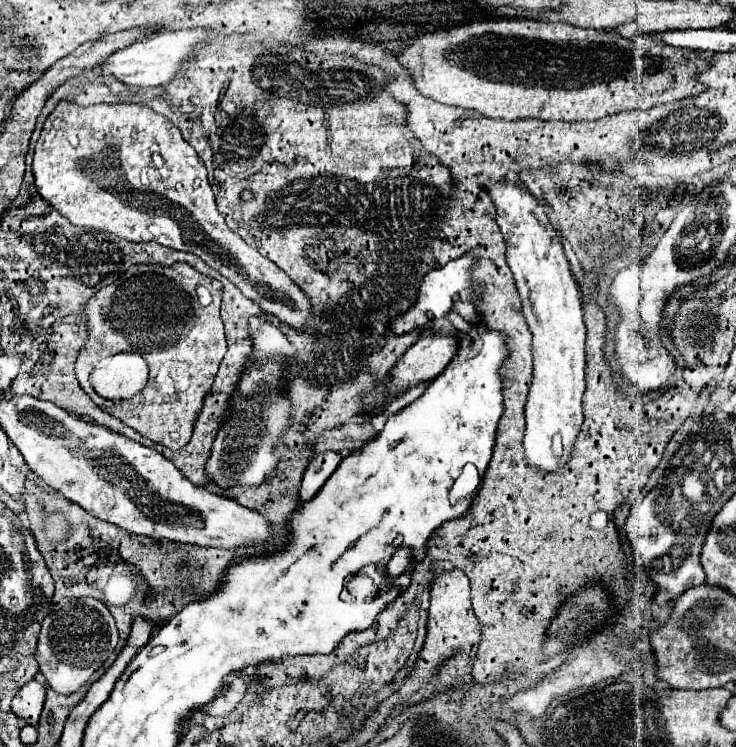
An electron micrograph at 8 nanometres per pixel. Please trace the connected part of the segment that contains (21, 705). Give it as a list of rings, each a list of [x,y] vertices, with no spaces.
[[[29,681],[27,685],[23,685],[13,699],[13,709],[15,709],[13,713],[23,717],[29,725],[37,725],[45,701],[45,691],[47,685],[39,681]]]

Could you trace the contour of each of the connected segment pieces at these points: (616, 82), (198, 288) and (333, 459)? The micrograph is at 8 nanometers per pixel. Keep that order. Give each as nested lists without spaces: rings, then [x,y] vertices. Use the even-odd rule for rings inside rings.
[[[515,19],[475,21],[449,31],[425,33],[399,51],[399,61],[411,71],[411,77],[423,95],[445,105],[475,109],[485,117],[507,121],[521,117],[545,121],[593,121],[613,113],[651,109],[655,105],[703,93],[705,85],[697,81],[697,73],[707,69],[707,61],[711,61],[713,55],[713,51],[699,53],[695,49],[677,49],[647,35],[627,39],[611,29],[579,29],[567,23]],[[675,59],[681,59],[681,65],[675,65]]]
[[[187,263],[133,265],[83,305],[87,341],[75,363],[75,373],[83,391],[95,405],[133,427],[143,437],[167,449],[183,449],[191,441],[195,419],[199,409],[203,409],[203,397],[209,393],[225,355],[219,305],[221,283],[201,275]],[[121,349],[133,349],[149,363],[149,381],[135,397],[109,401],[93,391],[89,373],[99,359],[107,357],[107,351]]]
[[[323,451],[315,453],[315,457],[309,461],[305,473],[303,473],[303,485],[301,485],[301,501],[311,501],[319,489],[325,485],[325,481],[333,475],[337,465],[341,463],[339,451]]]

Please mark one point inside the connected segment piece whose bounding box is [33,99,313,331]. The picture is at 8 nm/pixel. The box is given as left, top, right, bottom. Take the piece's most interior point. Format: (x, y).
(122, 168)

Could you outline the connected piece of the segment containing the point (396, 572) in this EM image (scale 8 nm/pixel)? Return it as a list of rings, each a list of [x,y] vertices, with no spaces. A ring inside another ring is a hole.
[[[399,547],[399,549],[393,553],[391,561],[387,563],[387,575],[389,575],[389,577],[399,577],[399,575],[409,567],[411,557],[413,557],[411,549],[407,549],[407,547]]]

